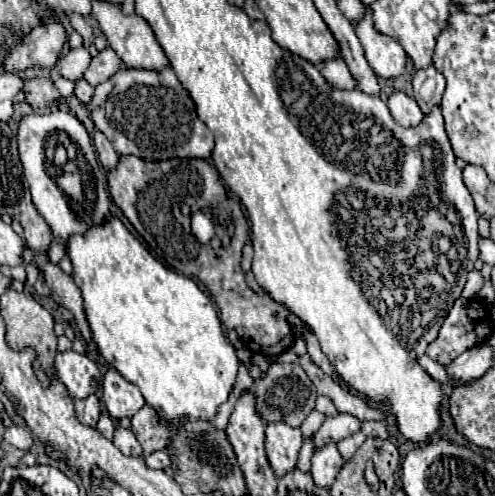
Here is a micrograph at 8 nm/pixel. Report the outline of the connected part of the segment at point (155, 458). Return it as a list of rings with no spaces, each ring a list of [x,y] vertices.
[[[158,450],[158,452],[152,452],[150,456],[146,456],[146,464],[148,464],[148,468],[164,470],[170,466],[170,456],[166,450]]]

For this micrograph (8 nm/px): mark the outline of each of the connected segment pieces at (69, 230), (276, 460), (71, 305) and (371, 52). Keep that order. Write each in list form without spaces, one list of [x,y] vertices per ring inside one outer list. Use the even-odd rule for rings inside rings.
[[[52,110],[46,114],[28,114],[20,120],[16,140],[18,140],[20,162],[24,166],[24,176],[28,180],[30,190],[32,190],[32,202],[38,208],[38,212],[44,216],[48,226],[52,228],[54,236],[60,236],[66,244],[68,236],[84,234],[90,226],[100,224],[102,220],[106,220],[110,216],[106,172],[104,172],[104,168],[100,168],[100,162],[96,160],[96,152],[92,148],[92,140],[76,116],[72,116],[64,110]],[[66,144],[86,146],[86,164],[90,168],[90,184],[86,182],[86,198],[82,204],[68,198],[64,194],[64,190],[58,188],[58,184],[54,180],[56,166],[62,166],[68,162],[68,154],[64,148]]]
[[[284,422],[266,426],[266,456],[278,478],[296,468],[302,440],[300,428],[286,426]]]
[[[26,250],[24,252],[24,264],[30,264],[30,262],[36,264],[44,272],[44,278],[46,278],[46,284],[50,286],[50,290],[52,290],[54,302],[68,308],[74,314],[82,338],[90,344],[92,342],[92,330],[90,330],[90,326],[86,322],[86,314],[84,314],[84,308],[82,308],[82,292],[74,284],[72,276],[64,274],[58,266],[54,266],[48,260],[48,256],[34,254],[34,252]]]
[[[366,10],[366,16],[362,18],[362,22],[356,24],[356,34],[362,42],[366,60],[378,78],[396,78],[404,74],[406,62],[408,62],[404,48],[394,38],[374,30],[370,10]]]

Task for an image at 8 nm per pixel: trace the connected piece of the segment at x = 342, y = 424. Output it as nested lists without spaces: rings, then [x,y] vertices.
[[[338,414],[334,418],[328,418],[320,430],[312,436],[312,442],[314,442],[314,450],[320,450],[324,448],[324,444],[330,444],[330,442],[340,442],[348,436],[352,436],[354,432],[358,432],[362,428],[362,420],[352,416],[352,414]]]

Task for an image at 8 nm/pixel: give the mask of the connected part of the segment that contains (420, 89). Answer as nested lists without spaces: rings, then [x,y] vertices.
[[[432,66],[420,68],[414,74],[412,84],[414,84],[414,98],[424,114],[428,114],[436,104],[440,104],[446,80],[440,72],[436,72],[436,68]]]

